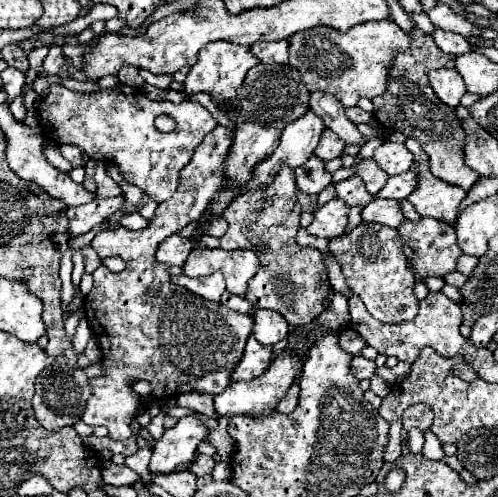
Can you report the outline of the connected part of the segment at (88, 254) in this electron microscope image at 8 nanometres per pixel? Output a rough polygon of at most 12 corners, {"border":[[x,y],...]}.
{"border":[[90,245],[82,247],[86,273],[100,265],[96,251]]}

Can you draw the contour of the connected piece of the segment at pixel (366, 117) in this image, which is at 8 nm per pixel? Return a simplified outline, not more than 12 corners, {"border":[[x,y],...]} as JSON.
{"border":[[360,107],[346,109],[348,119],[354,125],[370,123],[372,115]]}

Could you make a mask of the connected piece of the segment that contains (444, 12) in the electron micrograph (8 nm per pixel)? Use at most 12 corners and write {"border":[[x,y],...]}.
{"border":[[438,1],[430,21],[462,37],[480,35],[482,27]]}

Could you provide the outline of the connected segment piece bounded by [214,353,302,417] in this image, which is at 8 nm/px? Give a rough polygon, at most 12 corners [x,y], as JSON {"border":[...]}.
{"border":[[278,353],[252,381],[214,397],[218,415],[270,415],[302,375],[298,355]]}

